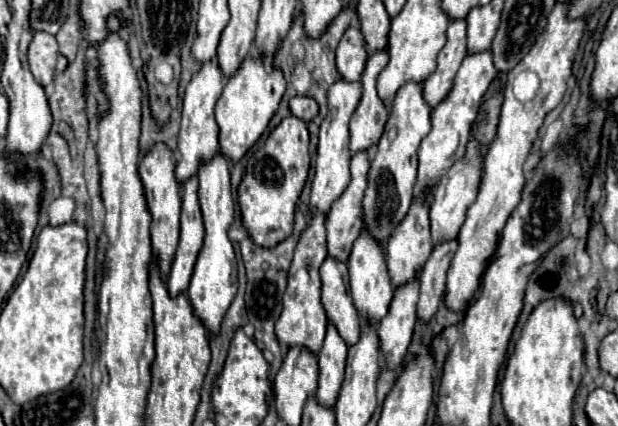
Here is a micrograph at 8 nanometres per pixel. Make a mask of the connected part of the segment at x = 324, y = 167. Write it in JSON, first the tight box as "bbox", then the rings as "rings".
{"bbox":[309,81,361,215],"rings":[[[335,81],[329,89],[329,113],[325,117],[325,121],[321,123],[321,131],[319,131],[319,149],[317,149],[317,173],[311,185],[311,201],[309,201],[309,209],[311,213],[321,213],[327,215],[331,209],[331,203],[335,203],[335,199],[339,199],[339,195],[343,195],[345,187],[351,181],[349,175],[349,119],[357,107],[361,99],[361,83],[347,83],[347,81]]]}

